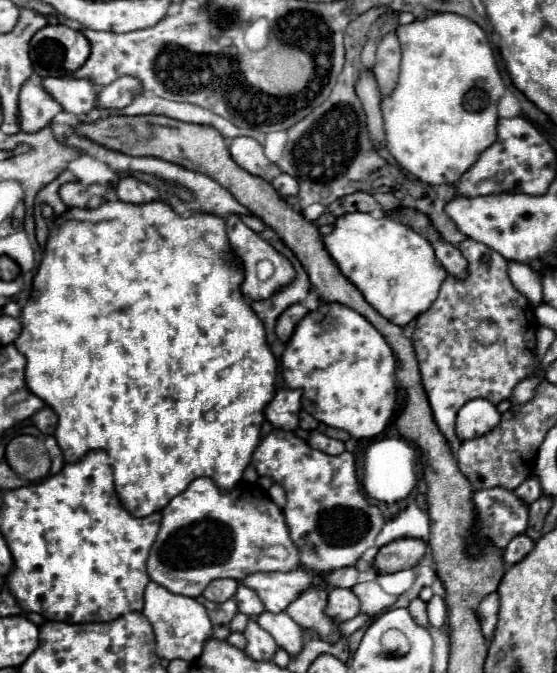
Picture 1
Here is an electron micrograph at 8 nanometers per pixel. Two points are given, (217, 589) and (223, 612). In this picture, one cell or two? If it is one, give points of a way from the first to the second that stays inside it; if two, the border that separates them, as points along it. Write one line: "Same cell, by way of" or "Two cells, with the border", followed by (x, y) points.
Two cells, with the border (202, 595), (206, 600), (211, 600), (218, 604), (233, 598)

